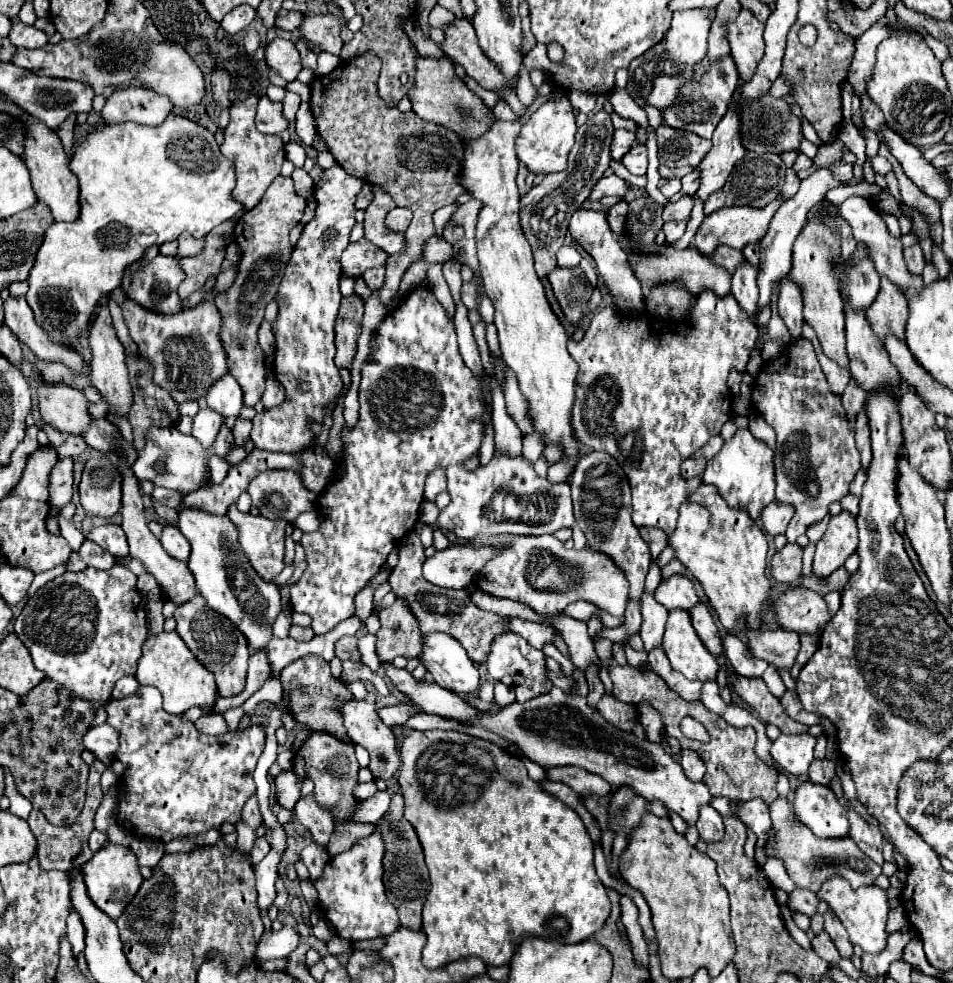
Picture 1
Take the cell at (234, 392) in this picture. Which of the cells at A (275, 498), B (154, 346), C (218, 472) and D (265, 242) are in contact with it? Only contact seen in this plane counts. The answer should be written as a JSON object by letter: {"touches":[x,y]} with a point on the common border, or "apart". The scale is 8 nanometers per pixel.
{"A":"apart","B":{"touches":[212,384]},"C":"apart","D":{"touches":[239,387]}}

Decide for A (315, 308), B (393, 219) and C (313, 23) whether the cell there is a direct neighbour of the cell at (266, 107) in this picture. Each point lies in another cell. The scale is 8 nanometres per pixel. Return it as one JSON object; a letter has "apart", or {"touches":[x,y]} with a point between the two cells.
{"A":"apart","B":"apart","C":"apart"}

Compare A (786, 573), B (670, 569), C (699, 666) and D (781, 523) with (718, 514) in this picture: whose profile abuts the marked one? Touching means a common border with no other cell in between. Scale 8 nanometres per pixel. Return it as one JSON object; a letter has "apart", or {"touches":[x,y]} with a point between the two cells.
{"A":{"touches":[768,574]},"B":{"touches":[681,563]},"C":"apart","D":{"touches":[761,527]}}

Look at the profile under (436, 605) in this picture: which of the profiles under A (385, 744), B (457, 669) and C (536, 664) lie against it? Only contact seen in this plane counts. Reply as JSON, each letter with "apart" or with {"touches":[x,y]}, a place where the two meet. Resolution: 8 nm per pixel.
{"A":"apart","B":{"touches":[452,638]},"C":{"touches":[492,641]}}

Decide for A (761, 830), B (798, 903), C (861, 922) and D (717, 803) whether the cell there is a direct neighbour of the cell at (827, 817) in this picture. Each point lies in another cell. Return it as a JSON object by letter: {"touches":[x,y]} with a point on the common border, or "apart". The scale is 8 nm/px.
{"A":"apart","B":"apart","C":"apart","D":"apart"}

